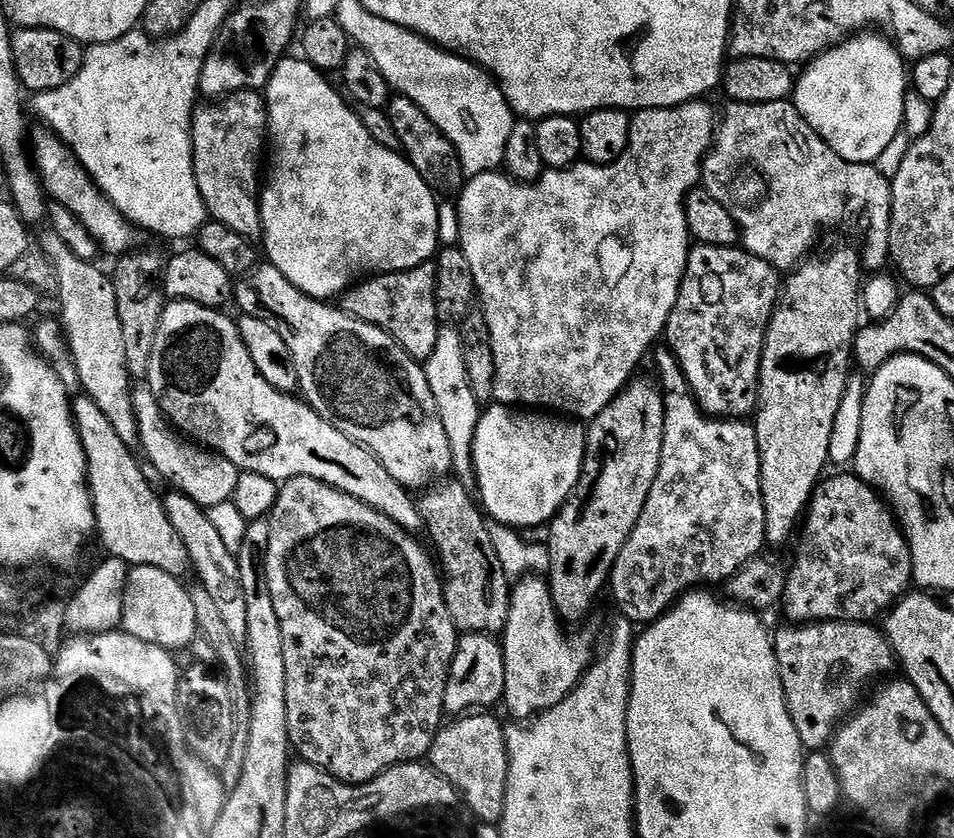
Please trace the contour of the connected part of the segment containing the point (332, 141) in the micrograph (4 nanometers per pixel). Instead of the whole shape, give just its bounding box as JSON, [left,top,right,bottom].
[260,55,441,301]

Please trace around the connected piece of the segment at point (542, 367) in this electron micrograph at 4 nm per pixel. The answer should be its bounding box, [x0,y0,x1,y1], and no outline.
[456,99,718,422]

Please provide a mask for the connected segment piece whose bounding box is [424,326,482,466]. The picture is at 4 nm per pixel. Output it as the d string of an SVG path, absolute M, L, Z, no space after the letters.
M441 327L438 342L424 364L424 373L430 382L430 390L434 394L434 402L438 406L438 414L442 418L442 426L446 430L446 438L450 438L453 465L471 465L474 430L480 421L482 404L476 400L474 392L470 388L466 363L463 358L463 342L455 327Z

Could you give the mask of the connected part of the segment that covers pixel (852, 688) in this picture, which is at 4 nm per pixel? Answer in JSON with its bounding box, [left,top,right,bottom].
[772,620,894,750]

